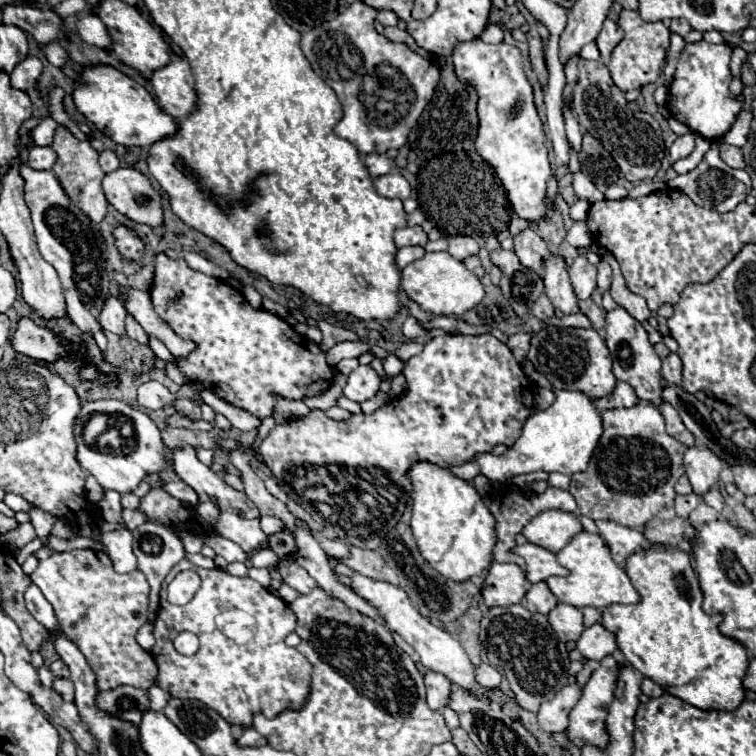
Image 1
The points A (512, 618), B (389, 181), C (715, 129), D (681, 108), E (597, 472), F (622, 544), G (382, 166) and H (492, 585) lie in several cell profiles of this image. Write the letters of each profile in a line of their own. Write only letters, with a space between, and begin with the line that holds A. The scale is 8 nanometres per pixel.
A
B
C D
E
F
G
H

